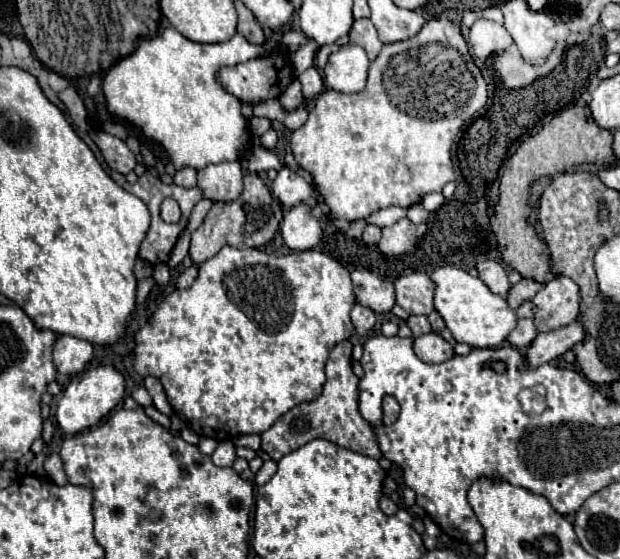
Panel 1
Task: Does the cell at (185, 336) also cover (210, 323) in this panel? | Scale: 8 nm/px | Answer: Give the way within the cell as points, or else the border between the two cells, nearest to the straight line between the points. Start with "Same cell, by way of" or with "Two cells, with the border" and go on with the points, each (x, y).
Same cell, by way of (193, 332)

